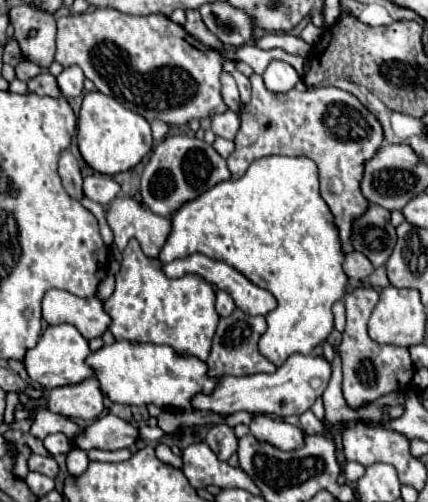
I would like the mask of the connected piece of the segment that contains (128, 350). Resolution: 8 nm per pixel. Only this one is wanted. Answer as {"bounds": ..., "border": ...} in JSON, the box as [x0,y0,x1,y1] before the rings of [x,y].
{"bounds":[85,340,219,410],"border":[[[127,340],[91,352],[85,364],[91,366],[95,378],[101,384],[101,392],[111,402],[129,406],[157,404],[161,408],[189,410],[191,396],[197,392],[211,392],[219,382],[219,378],[207,376],[207,364],[199,362],[197,358],[177,356],[169,346],[133,344]]]}

